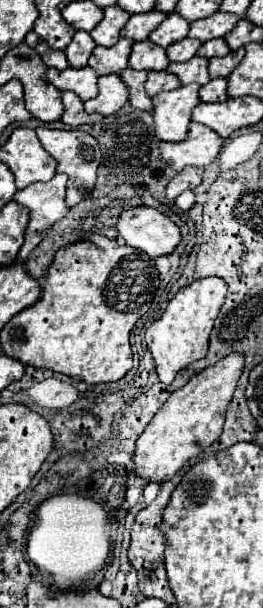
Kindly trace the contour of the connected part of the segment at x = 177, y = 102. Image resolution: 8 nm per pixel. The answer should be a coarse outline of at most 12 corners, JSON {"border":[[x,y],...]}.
{"border":[[200,86],[156,94],[160,140],[186,140]]}

